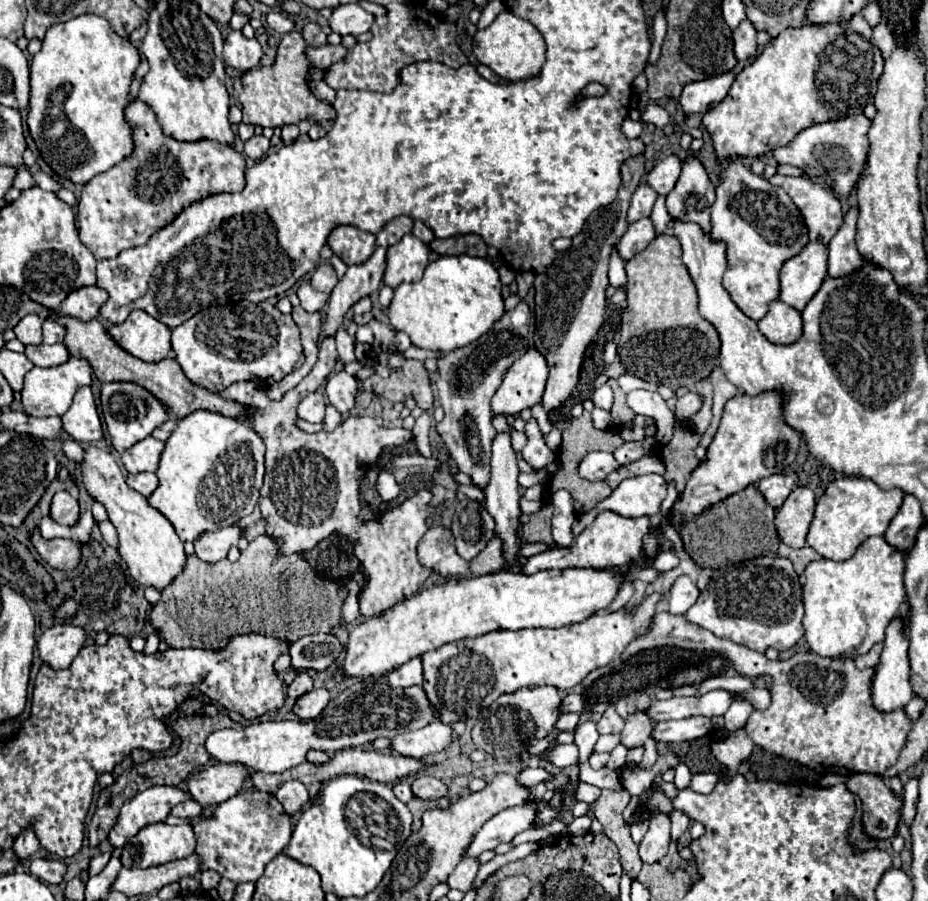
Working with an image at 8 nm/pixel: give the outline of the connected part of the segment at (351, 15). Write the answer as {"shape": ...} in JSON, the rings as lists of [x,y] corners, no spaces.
{"shape":[[[345,4],[333,10],[333,14],[329,16],[329,26],[333,32],[345,36],[357,36],[363,34],[371,28],[373,24],[373,16],[369,12],[365,12],[361,6],[357,4]]]}

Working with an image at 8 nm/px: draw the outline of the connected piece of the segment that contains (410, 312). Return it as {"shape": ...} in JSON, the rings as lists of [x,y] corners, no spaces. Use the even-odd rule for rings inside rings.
{"shape":[[[441,256],[433,260],[419,282],[395,288],[387,316],[391,326],[405,332],[413,346],[451,352],[471,344],[505,314],[499,274],[489,260],[473,256]]]}

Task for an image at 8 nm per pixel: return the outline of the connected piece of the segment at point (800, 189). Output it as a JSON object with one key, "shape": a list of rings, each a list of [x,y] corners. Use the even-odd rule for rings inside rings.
{"shape":[[[775,174],[769,182],[773,186],[783,188],[795,202],[805,220],[811,240],[821,236],[823,242],[827,244],[841,228],[843,224],[841,202],[829,186],[815,182],[811,178],[793,178],[781,174]]]}

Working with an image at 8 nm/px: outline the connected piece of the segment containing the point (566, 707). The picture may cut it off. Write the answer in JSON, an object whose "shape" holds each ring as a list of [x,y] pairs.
{"shape":[[[567,694],[567,698],[561,702],[561,712],[577,712],[577,714],[581,714],[583,712],[583,696],[579,696],[579,694]]]}

